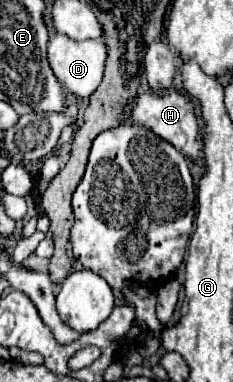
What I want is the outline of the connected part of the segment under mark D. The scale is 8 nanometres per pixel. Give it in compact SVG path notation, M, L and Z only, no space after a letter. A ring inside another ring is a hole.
M54 35L48 41L48 63L56 79L64 85L66 93L76 95L78 99L90 97L102 81L104 73L104 59L106 59L106 45L102 39L86 39L86 41L72 41L66 35Z

